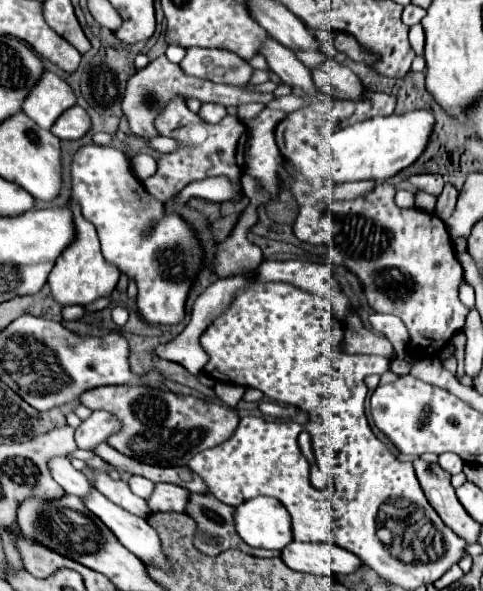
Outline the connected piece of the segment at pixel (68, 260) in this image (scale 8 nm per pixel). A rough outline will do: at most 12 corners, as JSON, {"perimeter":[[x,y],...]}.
{"perimeter":[[74,205],[76,241],[48,275],[62,307],[112,295],[120,271]]}

